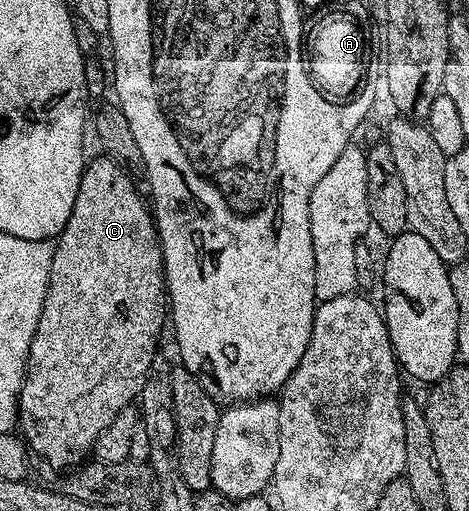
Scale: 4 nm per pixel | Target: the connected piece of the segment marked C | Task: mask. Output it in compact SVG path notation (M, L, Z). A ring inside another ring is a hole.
M98 155L94 161L92 158L86 164L81 176L79 195L75 199L71 219L67 219L67 227L55 238L47 295L43 299L43 311L39 315L37 330L31 339L29 368L25 371L25 382L21 385L21 398L17 400L20 436L26 446L36 456L38 453L53 469L71 468L72 470L80 466L93 453L93 445L99 439L99 435L103 435L103 431L111 427L111 419L115 419L115 415L119 415L123 407L134 404L140 398L145 377L153 368L153 362L158 356L157 340L161 337L161 328L164 325L166 328L167 325L167 286L165 284L165 261L161 258L161 238L157 235L157 223L146 198L145 201L141 198L140 191L133 186L133 181L129 177L132 176L111 158L104 155Z

